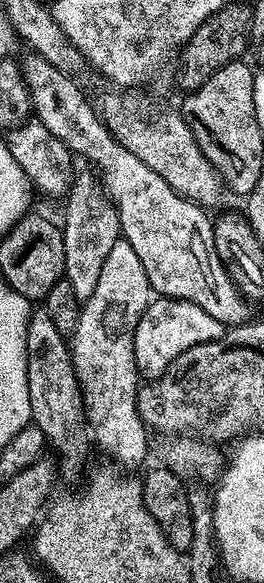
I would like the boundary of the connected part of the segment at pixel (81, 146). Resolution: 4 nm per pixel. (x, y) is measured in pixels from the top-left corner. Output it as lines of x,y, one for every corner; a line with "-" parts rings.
31,52
27,59
22,59
21,69
23,72
23,83
27,86
27,94
31,98
31,109
34,117
57,140
61,140
71,151
72,155
88,158
92,162
90,165
101,175
104,190
107,191
112,202
115,203
119,213
119,228
122,237
133,244
133,252
137,252
137,257
145,268
145,276
149,276
149,284
156,295
164,298
180,298
189,300
197,304
197,308
205,308
213,320
221,320
225,328
241,326
248,321
247,314
248,299
242,290
236,286
234,280
228,276
227,269
221,264
221,260
215,251
215,241
213,232
215,231
212,219
207,219
208,211
200,203
191,202
183,198
149,164
141,164
133,152
129,152
125,147
107,131
107,123
87,103
87,98
83,95
81,87
75,83
76,79
70,74
61,72
49,64
41,55

